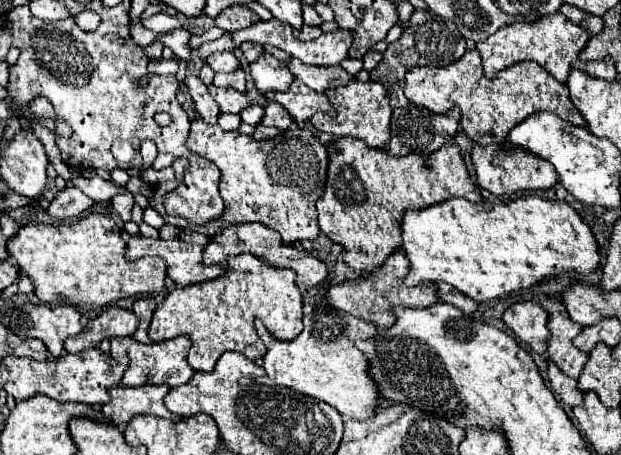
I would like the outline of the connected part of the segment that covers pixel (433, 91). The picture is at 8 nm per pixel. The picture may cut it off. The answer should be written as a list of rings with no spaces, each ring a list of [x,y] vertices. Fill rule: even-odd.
[[[477,49],[465,51],[457,63],[447,67],[413,67],[407,71],[405,83],[405,97],[433,113],[447,113],[457,105],[461,109],[461,127],[467,137],[479,145],[505,143],[509,131],[537,111],[551,111],[567,121],[575,121],[573,115],[577,115],[567,87],[549,75],[539,63],[521,61],[503,69],[497,79],[487,79]]]

